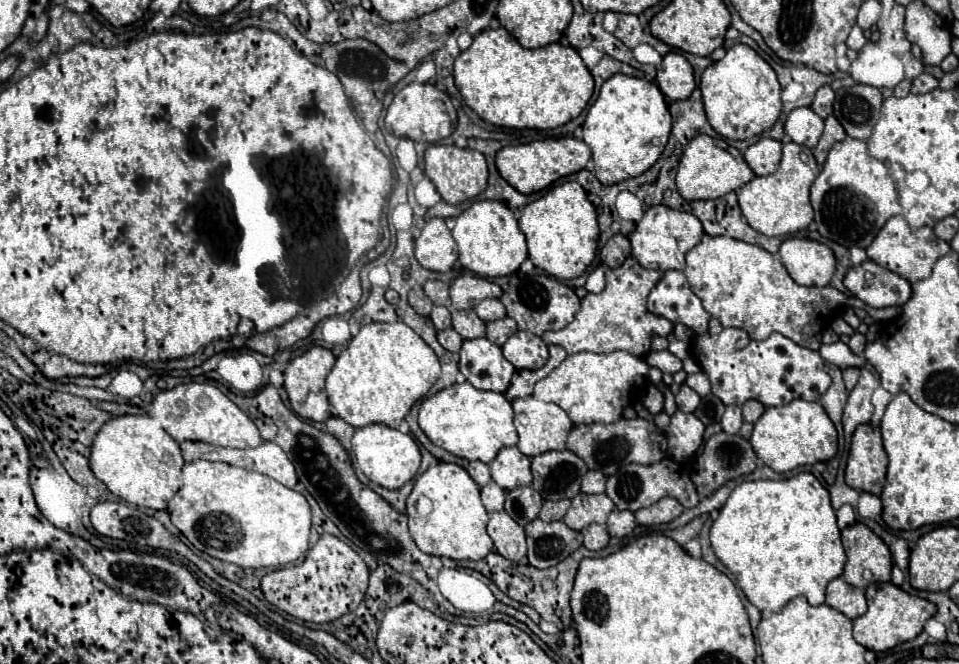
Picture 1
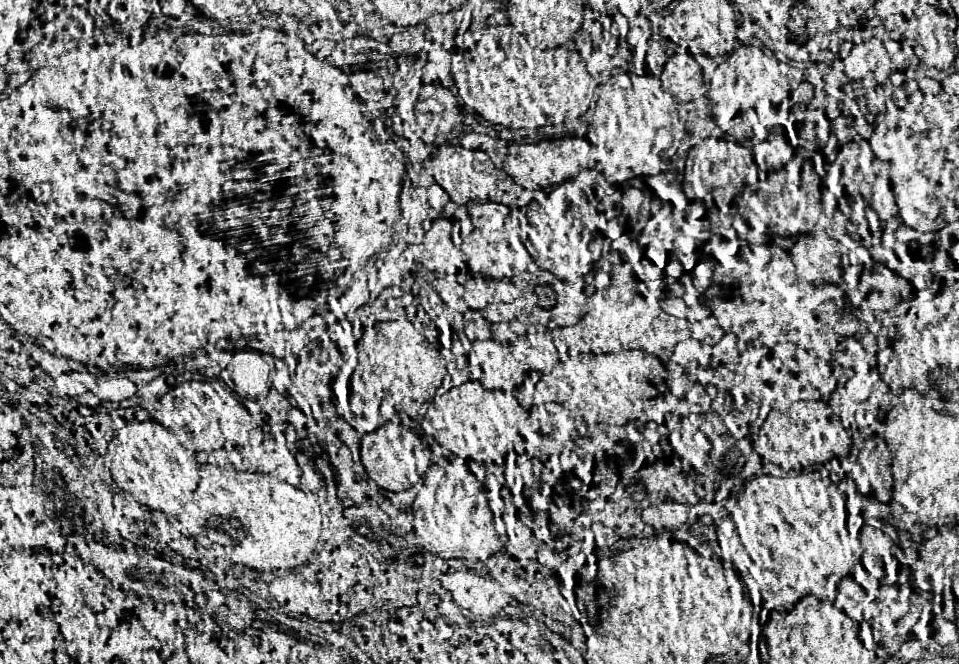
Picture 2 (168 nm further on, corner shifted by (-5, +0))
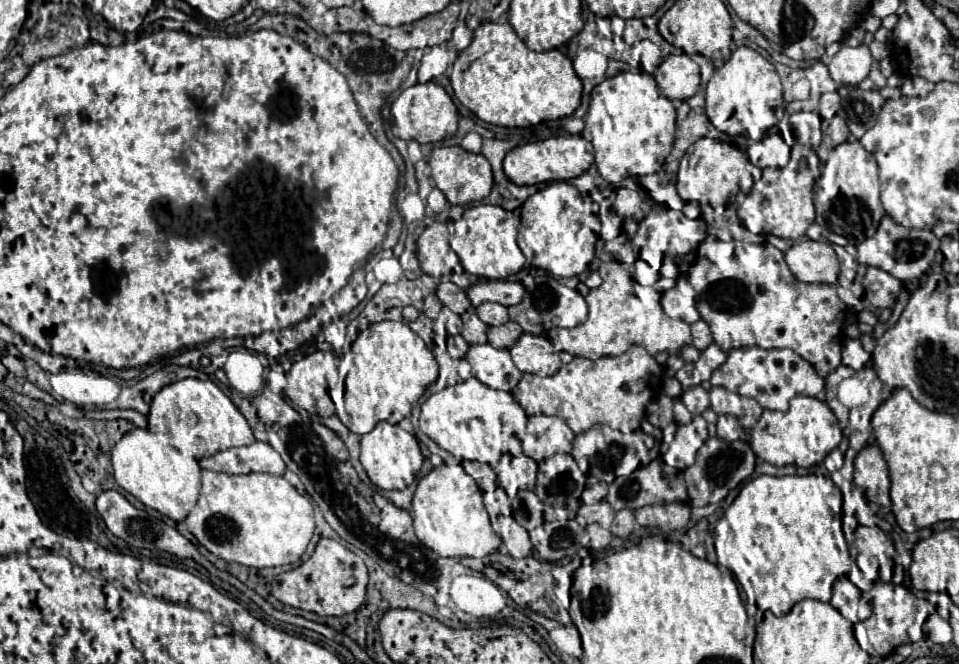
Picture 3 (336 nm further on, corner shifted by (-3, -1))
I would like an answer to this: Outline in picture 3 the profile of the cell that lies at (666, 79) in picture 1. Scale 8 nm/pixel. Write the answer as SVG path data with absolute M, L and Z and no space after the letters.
M684 53L668 55L654 73L660 93L668 99L690 99L700 87L700 67Z

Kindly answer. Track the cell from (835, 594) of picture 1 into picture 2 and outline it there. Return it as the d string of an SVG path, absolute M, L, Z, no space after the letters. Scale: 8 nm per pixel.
M852 578L840 582L834 608L848 614L852 620L859 623L869 621L879 614L875 599L864 592L864 588Z

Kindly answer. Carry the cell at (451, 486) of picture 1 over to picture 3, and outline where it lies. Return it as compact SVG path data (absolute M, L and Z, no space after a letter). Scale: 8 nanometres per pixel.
M442 465L422 477L410 513L416 537L440 557L486 557L500 547L500 537L492 531L482 503L482 491L462 465Z

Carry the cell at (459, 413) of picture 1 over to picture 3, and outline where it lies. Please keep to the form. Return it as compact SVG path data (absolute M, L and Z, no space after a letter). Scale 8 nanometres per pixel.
M470 377L454 387L430 395L422 403L420 431L456 459L470 459L496 467L514 435L512 421L526 421L526 415L514 401L512 393L490 389L476 377Z

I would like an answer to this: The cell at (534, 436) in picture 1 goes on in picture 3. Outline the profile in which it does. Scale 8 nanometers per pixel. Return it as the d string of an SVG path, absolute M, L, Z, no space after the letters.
M534 415L528 419L522 449L524 455L532 457L534 461L542 461L554 453L570 453L572 439L574 431L564 419L554 415Z

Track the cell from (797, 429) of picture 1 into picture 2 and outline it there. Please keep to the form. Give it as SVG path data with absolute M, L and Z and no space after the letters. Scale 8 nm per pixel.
M796 400L788 410L772 410L764 424L754 430L754 448L770 464L776 464L784 470L796 470L810 464L824 464L833 458L841 459L849 452L850 436L844 430L840 418L830 410L824 400Z

